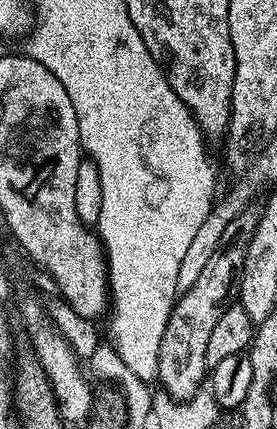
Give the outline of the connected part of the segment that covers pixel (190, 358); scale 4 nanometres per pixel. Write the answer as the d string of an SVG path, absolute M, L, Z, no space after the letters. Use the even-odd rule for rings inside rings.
M252 203L228 223L219 238L218 249L204 265L199 279L173 303L167 327L163 331L163 343L159 343L157 381L160 388L177 402L189 401L206 384L207 370L210 368L207 363L207 342L211 339L215 323L219 323L223 311L227 311L237 297L247 243L251 243L251 235L255 235L260 214L260 208Z

